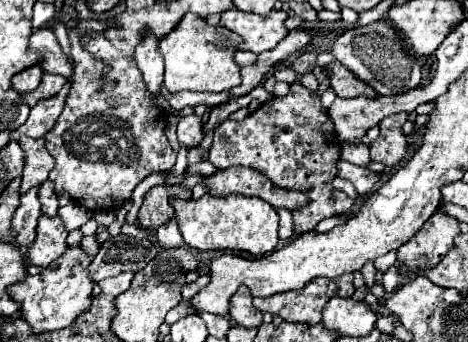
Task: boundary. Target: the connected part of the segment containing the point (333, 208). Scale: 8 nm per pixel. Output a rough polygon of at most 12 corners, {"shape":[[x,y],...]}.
{"shape":[[299,80],[225,120],[209,162],[249,166],[307,204],[295,234],[343,214],[341,142]]}

